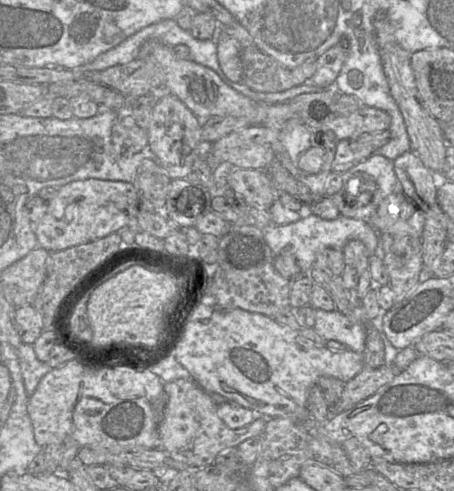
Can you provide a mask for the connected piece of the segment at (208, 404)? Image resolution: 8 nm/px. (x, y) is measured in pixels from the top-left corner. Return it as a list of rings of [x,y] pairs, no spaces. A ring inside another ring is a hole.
[[[178,379],[164,383],[164,392],[167,396],[167,403],[158,425],[161,449],[167,451],[172,458],[180,463],[184,463],[187,469],[199,469],[214,463],[215,458],[225,448],[237,447],[243,441],[259,437],[265,428],[268,419],[272,417],[263,417],[256,419],[247,426],[239,429],[229,428],[218,416],[218,406],[210,398],[209,393],[204,391],[192,379]]]

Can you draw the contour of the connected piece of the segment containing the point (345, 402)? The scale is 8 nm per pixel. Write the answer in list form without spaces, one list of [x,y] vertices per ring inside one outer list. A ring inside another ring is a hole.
[[[391,363],[377,368],[366,366],[345,384],[342,398],[339,401],[339,412],[350,409],[357,403],[377,392],[382,386],[390,383],[397,375]]]

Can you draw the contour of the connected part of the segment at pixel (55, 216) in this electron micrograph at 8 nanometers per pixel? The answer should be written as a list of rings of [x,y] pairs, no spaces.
[[[90,178],[72,181],[57,188],[55,195],[48,201],[39,197],[32,198],[28,202],[28,208],[38,247],[55,252],[103,238],[112,233],[120,233],[128,227],[135,227],[139,210],[139,193],[133,183]]]

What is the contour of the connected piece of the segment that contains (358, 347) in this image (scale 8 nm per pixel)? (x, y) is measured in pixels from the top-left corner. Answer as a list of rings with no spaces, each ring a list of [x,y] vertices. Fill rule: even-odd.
[[[316,309],[313,329],[326,341],[338,341],[352,351],[363,353],[365,349],[368,326],[337,310]]]

